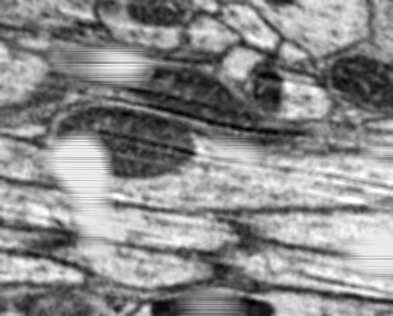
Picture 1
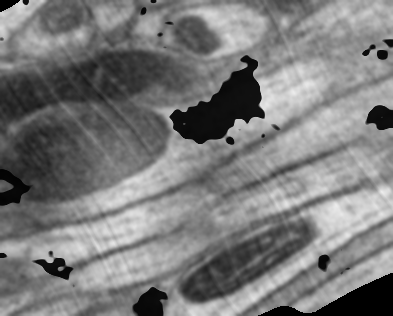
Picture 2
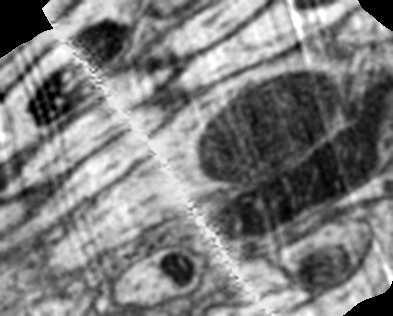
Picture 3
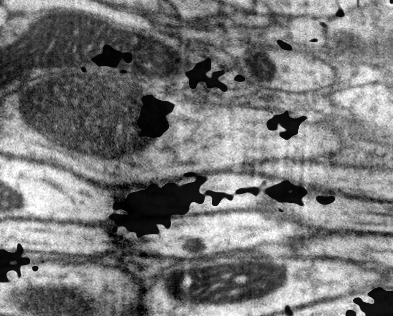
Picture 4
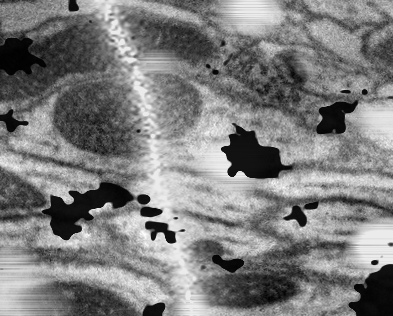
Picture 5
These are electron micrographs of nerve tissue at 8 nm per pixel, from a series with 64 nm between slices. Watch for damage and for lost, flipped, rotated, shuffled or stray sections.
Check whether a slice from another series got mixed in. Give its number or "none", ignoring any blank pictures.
none

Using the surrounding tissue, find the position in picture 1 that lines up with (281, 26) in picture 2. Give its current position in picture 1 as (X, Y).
(348, 115)

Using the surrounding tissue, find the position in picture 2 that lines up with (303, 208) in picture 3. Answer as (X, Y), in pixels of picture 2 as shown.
(64, 66)

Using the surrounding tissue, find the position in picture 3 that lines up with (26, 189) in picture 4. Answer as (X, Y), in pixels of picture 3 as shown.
(293, 19)

